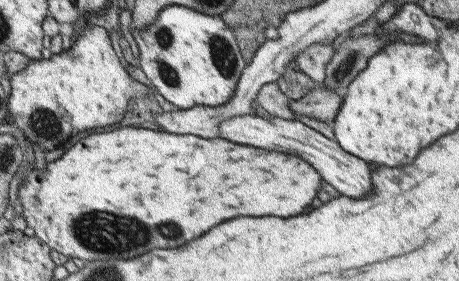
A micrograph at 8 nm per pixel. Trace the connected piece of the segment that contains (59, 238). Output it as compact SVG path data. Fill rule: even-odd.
M121 128L115 132L90 135L85 138L85 142L81 140L77 146L73 146L61 160L51 162L48 166L45 170L33 170L18 188L24 216L41 240L53 249L71 258L81 258L85 262L103 260L103 252L87 246L77 232L77 222L93 212L111 212L121 216L129 214L135 220L141 220L145 228L149 228L149 240L145 242L145 246L135 248L135 254L139 256L153 248L183 246L185 242L199 238L213 226L235 216L289 218L303 214L321 186L320 173L294 154L267 152L261 148L233 144L223 138L205 140L191 134L167 134L156 128Z

